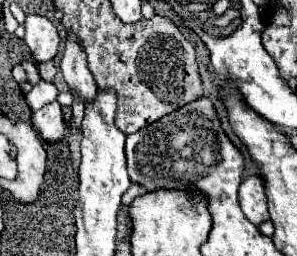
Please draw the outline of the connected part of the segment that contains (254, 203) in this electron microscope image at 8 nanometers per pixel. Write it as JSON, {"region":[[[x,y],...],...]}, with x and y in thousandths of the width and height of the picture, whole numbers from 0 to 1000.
{"region":[[[845,684],[811,715],[811,730],[805,730],[805,801],[825,832],[825,848],[852,879],[872,879],[872,871],[906,855],[892,723],[886,723],[886,699],[872,684]]]}

